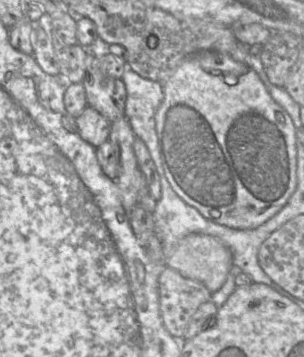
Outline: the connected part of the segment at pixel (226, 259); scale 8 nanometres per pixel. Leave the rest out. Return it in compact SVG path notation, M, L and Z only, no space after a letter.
M193 233L182 238L167 255L166 265L183 277L202 283L210 293L222 288L233 266L232 255L225 244L215 237Z

